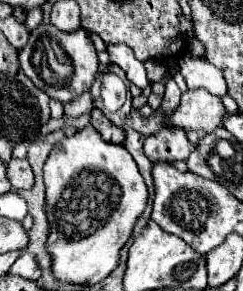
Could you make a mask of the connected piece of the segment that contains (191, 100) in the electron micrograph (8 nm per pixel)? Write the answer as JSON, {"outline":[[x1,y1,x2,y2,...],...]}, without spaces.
{"outline":[[186,90,174,116,170,118,178,128,192,128,200,132,212,132,222,126,226,108,222,100,206,90]]}

